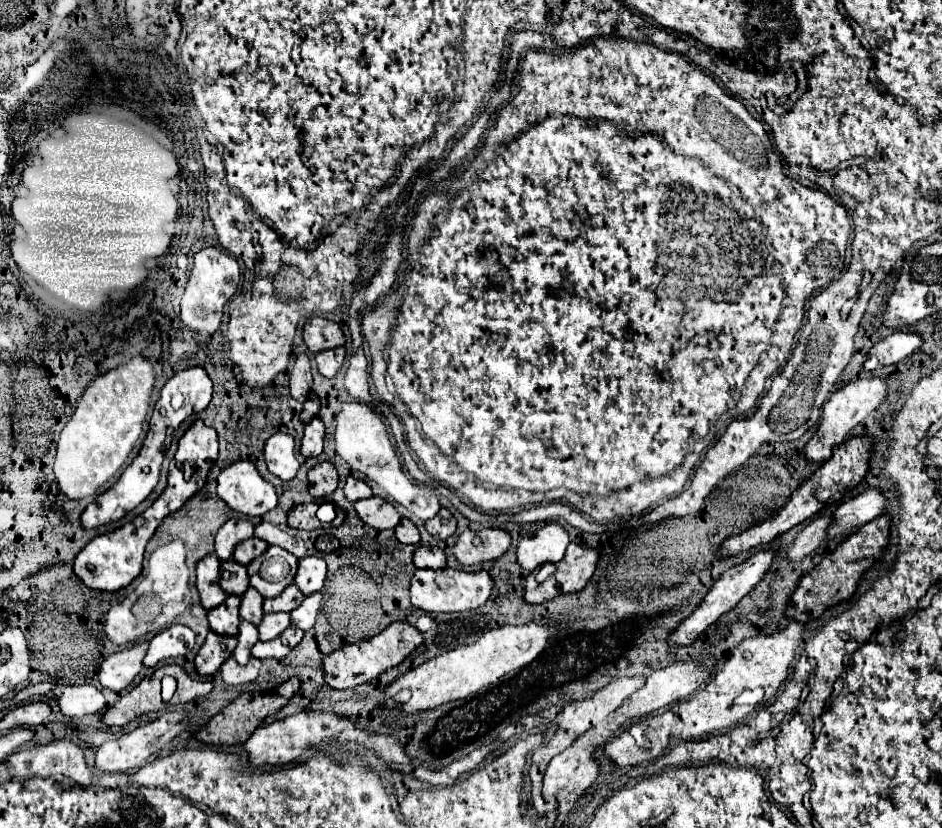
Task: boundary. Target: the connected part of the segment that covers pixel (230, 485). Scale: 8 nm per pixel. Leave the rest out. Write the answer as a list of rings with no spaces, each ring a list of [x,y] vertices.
[[[237,461],[217,477],[217,495],[233,509],[247,517],[261,517],[275,509],[277,495],[251,461]]]

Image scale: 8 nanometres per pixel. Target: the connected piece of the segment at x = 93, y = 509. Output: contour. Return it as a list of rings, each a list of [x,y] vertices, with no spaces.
[[[155,407],[153,417],[149,421],[149,433],[147,433],[147,437],[143,441],[143,447],[139,451],[139,455],[125,469],[125,473],[121,475],[121,479],[117,481],[115,487],[111,487],[109,491],[101,493],[93,503],[89,503],[89,507],[81,515],[83,529],[95,529],[95,527],[119,521],[119,519],[123,519],[129,511],[133,511],[139,503],[143,503],[149,497],[149,493],[159,483],[159,469],[161,469],[161,459],[163,459],[163,445],[167,441],[167,427],[169,427],[167,419],[161,415],[159,407]]]

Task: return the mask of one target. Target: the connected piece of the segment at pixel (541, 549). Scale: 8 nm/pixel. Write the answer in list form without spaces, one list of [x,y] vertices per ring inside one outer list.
[[[549,523],[531,537],[523,537],[517,545],[517,561],[523,569],[531,571],[543,561],[561,561],[569,545],[569,535],[561,525]]]

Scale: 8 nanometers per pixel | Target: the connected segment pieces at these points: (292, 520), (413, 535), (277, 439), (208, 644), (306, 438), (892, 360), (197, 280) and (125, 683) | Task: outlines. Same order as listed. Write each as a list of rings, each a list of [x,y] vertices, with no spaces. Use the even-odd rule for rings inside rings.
[[[305,503],[305,505],[295,505],[289,513],[287,513],[287,525],[295,527],[295,529],[303,529],[303,531],[313,531],[317,527],[321,527],[321,521],[317,519],[315,511],[317,511],[317,503]]]
[[[401,519],[399,521],[399,525],[395,527],[395,535],[397,535],[397,539],[401,543],[411,543],[411,545],[419,543],[419,531],[409,519]]]
[[[275,433],[265,441],[263,455],[269,473],[281,481],[291,481],[299,471],[299,461],[295,459],[295,439],[287,433]]]
[[[209,631],[205,643],[201,645],[195,657],[195,671],[199,675],[215,675],[221,663],[233,655],[235,647],[237,647],[237,637],[219,637]]]
[[[313,417],[313,421],[305,427],[305,435],[301,439],[301,455],[317,457],[323,451],[323,437],[325,437],[325,425],[323,421],[319,421],[319,417]]]
[[[895,331],[893,335],[885,337],[883,341],[879,341],[877,345],[873,345],[867,353],[867,359],[863,363],[865,371],[877,371],[881,367],[889,367],[895,365],[899,361],[903,361],[905,357],[909,357],[915,349],[919,349],[923,343],[923,339],[915,333],[903,333],[903,331]]]
[[[215,247],[201,249],[195,255],[195,267],[191,271],[191,277],[187,281],[185,293],[181,297],[181,321],[189,329],[213,335],[221,325],[223,305],[237,291],[239,279],[241,279],[241,269],[239,269],[237,259],[233,259],[231,255],[227,255],[227,253],[223,253],[223,251],[215,249]]]
[[[143,641],[139,645],[133,645],[129,649],[123,649],[107,657],[99,667],[101,687],[115,693],[129,687],[131,681],[137,677],[137,673],[143,669],[145,653],[147,653],[147,643]]]

